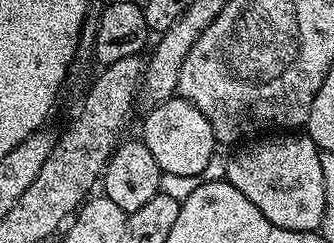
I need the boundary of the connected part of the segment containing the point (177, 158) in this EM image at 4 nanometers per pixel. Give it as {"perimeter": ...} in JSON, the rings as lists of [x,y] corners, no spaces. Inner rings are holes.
{"perimeter":[[[174,95],[161,105],[148,110],[145,116],[145,134],[143,140],[147,151],[155,155],[155,163],[159,163],[162,173],[171,175],[201,175],[203,167],[211,163],[215,155],[213,148],[218,148],[211,123],[207,123],[207,115],[199,111],[190,101],[180,95]]]}

